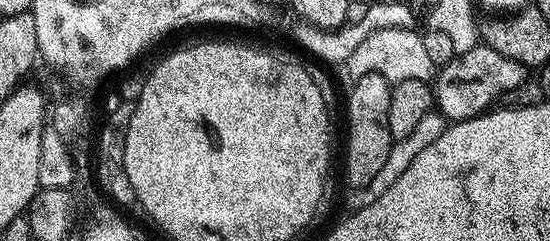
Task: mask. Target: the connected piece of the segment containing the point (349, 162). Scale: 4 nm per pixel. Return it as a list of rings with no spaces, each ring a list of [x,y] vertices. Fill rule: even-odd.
[[[366,73],[366,77],[358,77],[351,85],[352,92],[346,95],[348,156],[344,159],[344,171],[348,174],[348,183],[352,189],[362,189],[370,185],[370,181],[374,181],[375,175],[382,170],[386,157],[390,157],[394,140],[390,133],[388,118],[393,84],[378,73]]]

